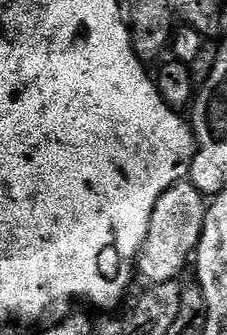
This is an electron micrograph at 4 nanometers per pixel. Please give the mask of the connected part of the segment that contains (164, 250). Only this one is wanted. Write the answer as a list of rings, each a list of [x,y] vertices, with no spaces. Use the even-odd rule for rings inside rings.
[[[189,180],[178,181],[156,203],[156,211],[152,211],[152,223],[148,223],[148,235],[144,239],[144,247],[140,247],[136,262],[136,273],[139,278],[150,281],[151,286],[178,281],[185,271],[186,264],[198,252],[200,235],[204,231],[207,198]]]

